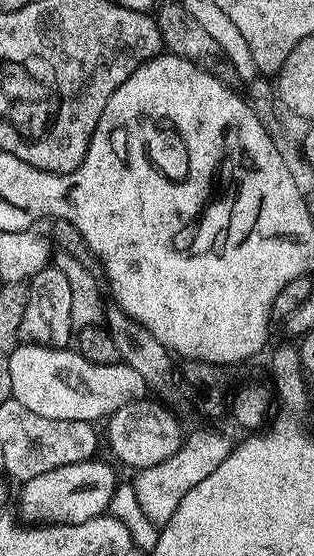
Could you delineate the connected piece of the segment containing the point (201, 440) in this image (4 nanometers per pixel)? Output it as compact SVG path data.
M193 430L184 435L181 447L175 452L175 456L167 456L159 464L147 467L146 470L136 471L137 479L133 482L133 494L137 497L137 506L141 509L140 517L144 521L152 522L157 528L165 526L167 520L179 508L179 500L195 488L202 480L207 480L223 460L233 451L234 443L228 442L217 430Z

